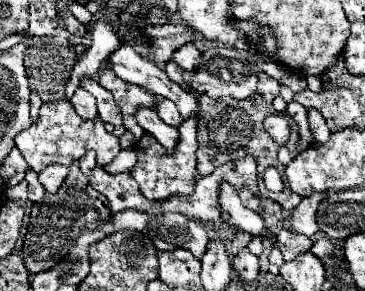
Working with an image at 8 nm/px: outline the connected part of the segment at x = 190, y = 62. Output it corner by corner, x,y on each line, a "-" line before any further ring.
187,44
187,46
181,46
179,50
175,50
173,60
175,60
183,70
195,70
195,66
201,62
201,52
197,50
195,44

